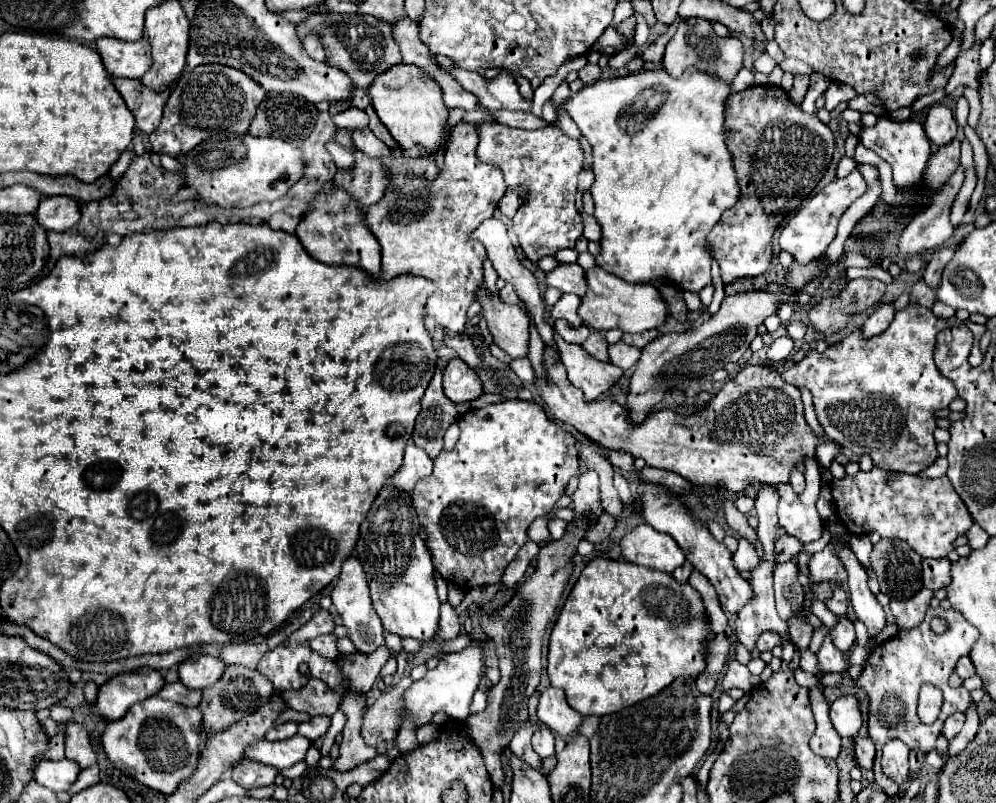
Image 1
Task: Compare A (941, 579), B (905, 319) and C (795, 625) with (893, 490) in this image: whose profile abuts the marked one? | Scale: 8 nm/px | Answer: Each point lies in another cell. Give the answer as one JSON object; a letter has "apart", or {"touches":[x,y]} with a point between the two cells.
{"A":{"touches":[934,558]},"B":{"touches":[907,473]},"C":"apart"}

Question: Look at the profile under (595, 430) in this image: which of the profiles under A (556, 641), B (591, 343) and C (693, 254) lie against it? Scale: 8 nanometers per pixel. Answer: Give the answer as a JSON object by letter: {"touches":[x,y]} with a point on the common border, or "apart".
{"A":"apart","B":"apart","C":"apart"}

